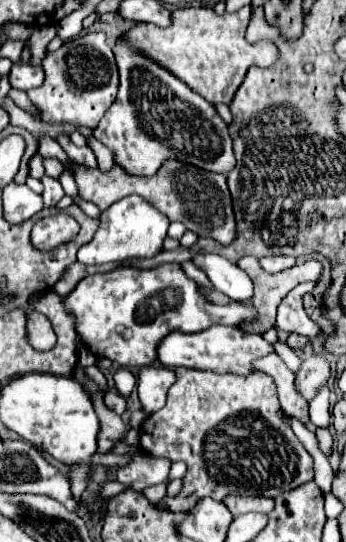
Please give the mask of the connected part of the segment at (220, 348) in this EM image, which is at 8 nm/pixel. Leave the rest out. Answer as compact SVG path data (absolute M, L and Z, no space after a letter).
M213 326L197 334L171 332L157 344L155 362L165 368L197 368L197 370L213 370L213 372L237 372L247 374L253 372L251 362L255 358L267 356L273 352L273 346L265 342L259 334L245 334L237 326Z

